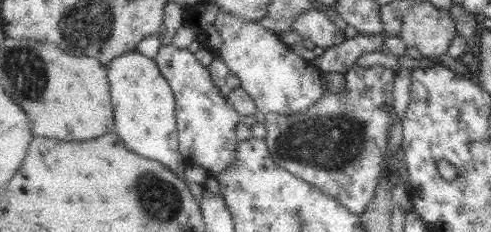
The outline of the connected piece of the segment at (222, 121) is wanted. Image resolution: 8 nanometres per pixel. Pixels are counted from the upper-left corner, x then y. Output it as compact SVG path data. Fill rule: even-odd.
M166 39L155 60L176 95L180 150L188 165L203 166L212 177L227 172L229 166L237 162L236 149L240 141L236 130L243 117L229 103L226 90L217 87L207 66L202 65L191 51L179 49Z

